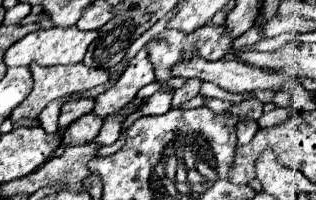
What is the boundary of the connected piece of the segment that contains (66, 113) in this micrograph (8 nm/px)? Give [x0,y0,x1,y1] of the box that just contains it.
[59,98,95,130]

